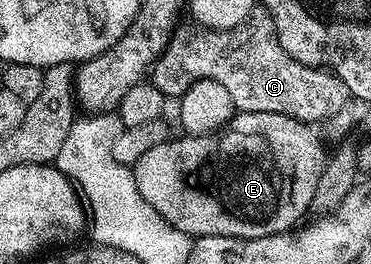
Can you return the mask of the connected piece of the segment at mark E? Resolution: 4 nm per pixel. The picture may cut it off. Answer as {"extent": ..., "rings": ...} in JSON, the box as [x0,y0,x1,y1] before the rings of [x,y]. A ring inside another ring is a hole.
{"extent":[133,112,325,240],"rings":[[[239,112],[232,116],[231,121],[223,128],[217,129],[209,136],[180,135],[180,140],[168,138],[161,146],[153,146],[142,158],[137,158],[133,166],[137,190],[165,222],[169,222],[177,230],[181,230],[186,236],[198,238],[200,236],[228,236],[229,238],[241,238],[252,240],[253,238],[265,238],[278,232],[292,231],[304,219],[313,202],[313,194],[317,190],[317,178],[321,178],[321,170],[325,163],[325,151],[323,152],[320,142],[315,138],[316,129],[301,120],[294,120],[285,114],[265,114],[264,112]]]}

